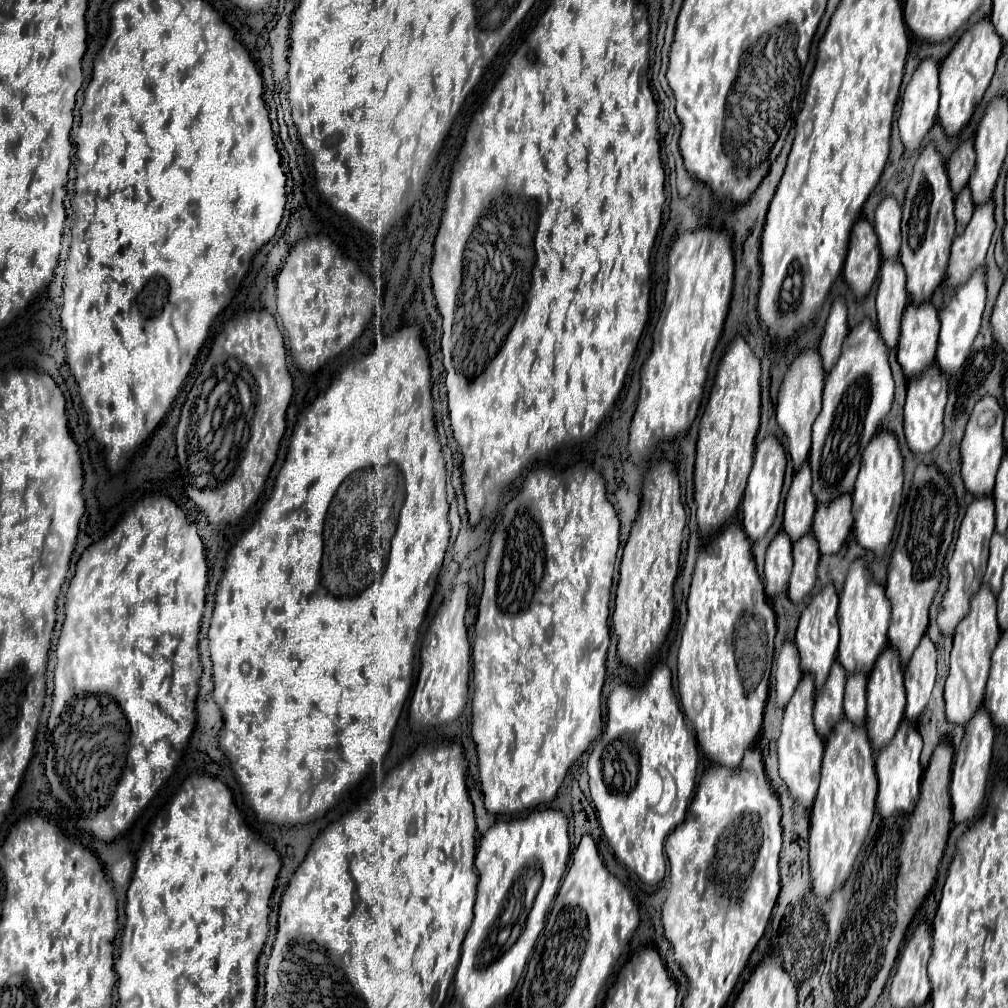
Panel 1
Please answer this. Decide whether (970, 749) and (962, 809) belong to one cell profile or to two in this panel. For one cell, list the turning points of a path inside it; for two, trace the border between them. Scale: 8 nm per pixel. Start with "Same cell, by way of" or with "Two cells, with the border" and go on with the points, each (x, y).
Same cell, by way of (965, 779)

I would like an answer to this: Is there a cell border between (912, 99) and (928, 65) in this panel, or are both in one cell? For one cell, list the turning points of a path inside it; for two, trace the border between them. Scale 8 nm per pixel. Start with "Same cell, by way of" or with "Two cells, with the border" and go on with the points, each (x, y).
Same cell, by way of (918, 82)

